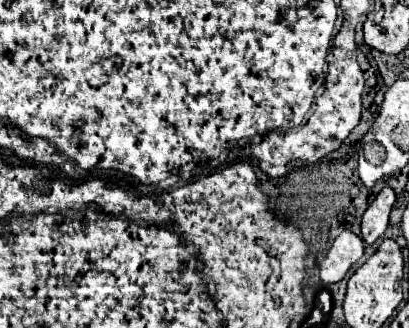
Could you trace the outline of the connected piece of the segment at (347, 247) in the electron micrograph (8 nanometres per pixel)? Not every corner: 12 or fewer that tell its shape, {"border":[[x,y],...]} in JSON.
{"border":[[340,233],[320,265],[326,285],[342,281],[362,257],[364,243]]}

